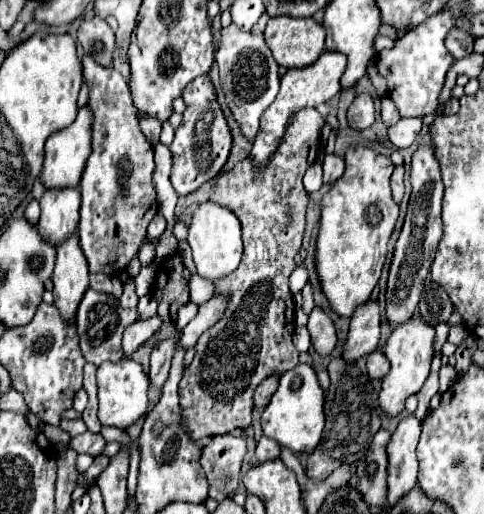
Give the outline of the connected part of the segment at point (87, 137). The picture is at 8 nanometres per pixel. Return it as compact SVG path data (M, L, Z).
M85 105L79 109L77 119L65 127L63 131L55 131L49 135L45 143L45 163L41 171L41 179L45 187L75 187L79 185L85 161L91 153L91 107Z

